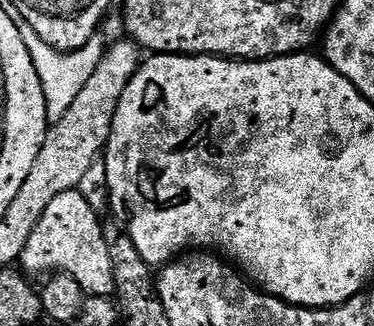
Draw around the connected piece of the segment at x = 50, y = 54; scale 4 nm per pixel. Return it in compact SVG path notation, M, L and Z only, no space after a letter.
M17 22L16 28L18 33L22 33L22 41L26 41L26 49L30 53L30 61L34 61L34 69L38 69L38 81L42 81L42 93L46 97L49 124L56 123L62 117L66 117L66 109L74 105L78 93L82 93L82 85L86 85L90 77L94 77L94 69L98 69L104 52L110 46L110 39L107 39L103 33L97 33L90 37L90 41L86 41L84 47L76 51L62 52L46 45L46 41L38 37L38 33L29 23Z

